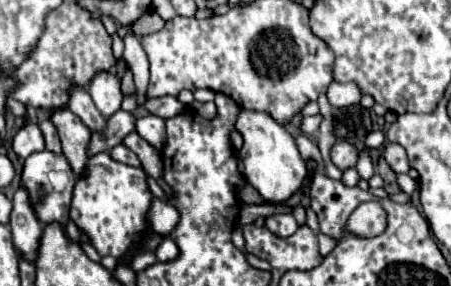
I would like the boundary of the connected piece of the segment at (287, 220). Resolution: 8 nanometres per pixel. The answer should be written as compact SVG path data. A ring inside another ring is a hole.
M271 214L271 216L265 216L265 226L273 234L277 234L281 238L291 236L299 228L299 224L295 222L295 218L291 214Z

